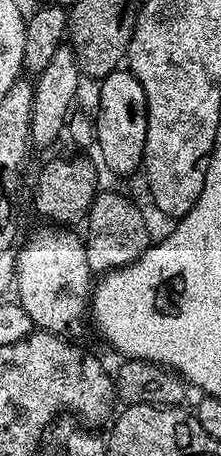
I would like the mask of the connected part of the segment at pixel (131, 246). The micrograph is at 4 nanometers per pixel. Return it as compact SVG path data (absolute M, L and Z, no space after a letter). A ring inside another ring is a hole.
M102 189L93 197L89 205L87 223L89 227L83 233L87 264L90 271L104 272L118 270L120 266L131 264L151 244L149 226L141 215L141 210L129 198L116 194L113 190Z

